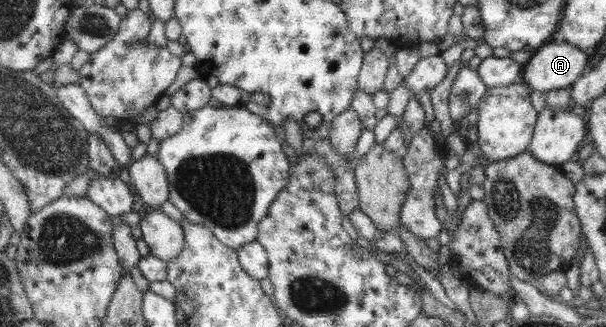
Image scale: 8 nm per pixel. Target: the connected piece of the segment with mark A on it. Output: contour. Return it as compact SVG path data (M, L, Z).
M551 42L540 46L532 53L532 57L523 64L521 80L531 91L540 90L541 92L549 92L556 89L569 88L588 68L587 54L583 54L580 48L569 43Z

